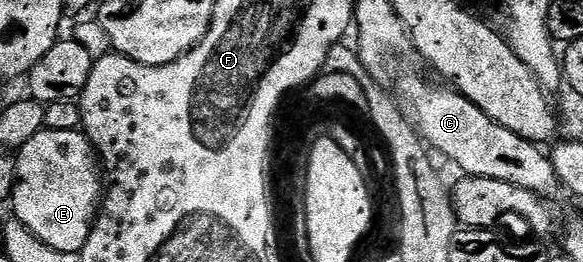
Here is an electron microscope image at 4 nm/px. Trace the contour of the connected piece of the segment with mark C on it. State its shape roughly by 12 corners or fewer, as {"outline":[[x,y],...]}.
{"outline":[[405,75],[396,94],[466,176],[553,197],[553,160],[460,91]]}

